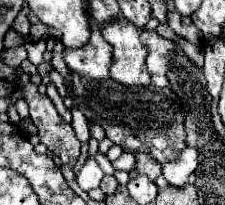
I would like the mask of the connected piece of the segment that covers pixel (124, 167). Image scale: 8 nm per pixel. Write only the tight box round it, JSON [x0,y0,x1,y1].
[113,153,135,171]

